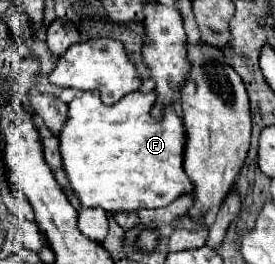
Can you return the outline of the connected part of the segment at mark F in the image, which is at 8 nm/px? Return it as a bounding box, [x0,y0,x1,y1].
[59,91,193,211]

